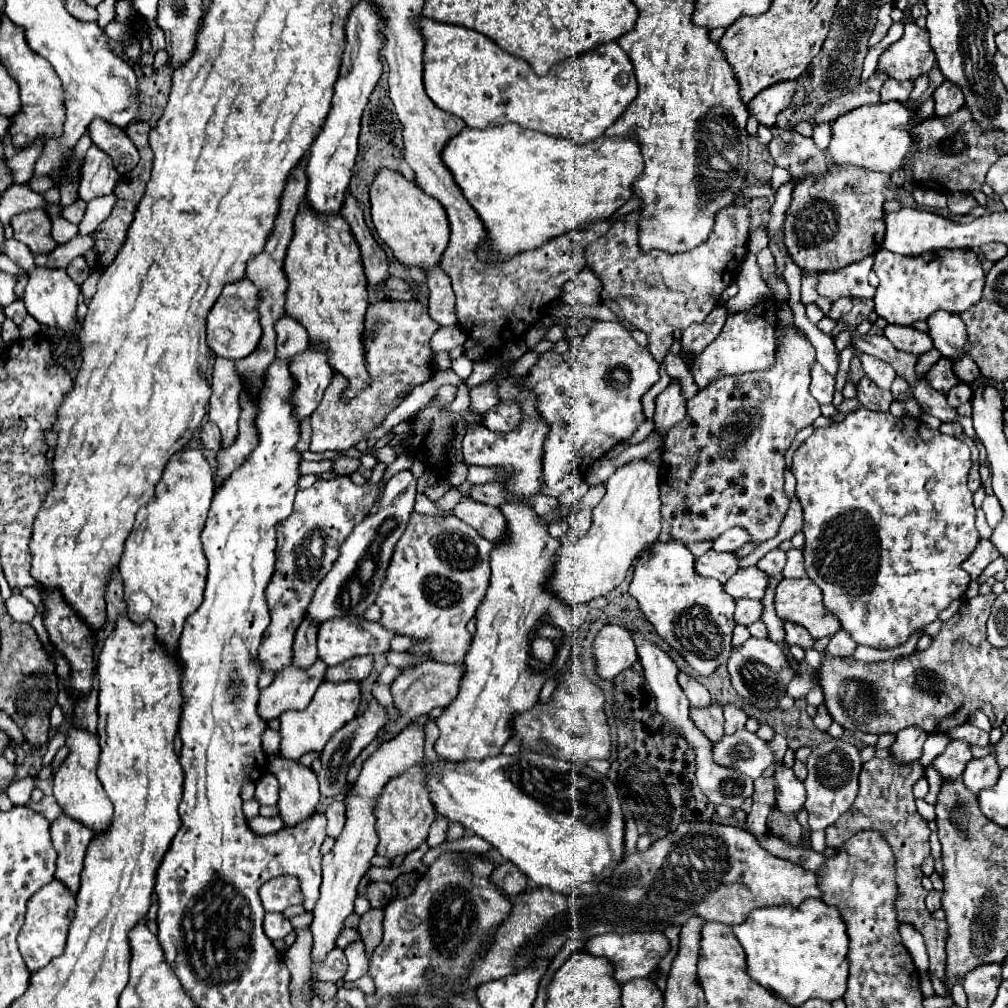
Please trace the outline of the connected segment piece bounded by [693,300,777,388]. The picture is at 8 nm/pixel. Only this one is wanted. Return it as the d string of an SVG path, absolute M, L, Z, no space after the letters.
M765 300L751 310L729 314L721 334L699 356L693 368L693 378L699 388L725 374L745 374L755 370L767 370L773 364L775 354L775 326L777 326L777 302Z

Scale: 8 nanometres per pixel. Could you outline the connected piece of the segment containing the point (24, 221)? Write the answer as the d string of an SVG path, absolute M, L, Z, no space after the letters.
M29 210L11 220L13 238L27 244L33 254L51 252L57 242L51 236L51 220L45 210Z

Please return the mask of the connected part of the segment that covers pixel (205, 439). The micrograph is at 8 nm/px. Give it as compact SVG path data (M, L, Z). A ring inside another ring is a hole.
M207 422L203 428L201 428L201 444L207 448L207 450L219 450L221 448L221 434L217 430L217 426L213 426L213 422Z

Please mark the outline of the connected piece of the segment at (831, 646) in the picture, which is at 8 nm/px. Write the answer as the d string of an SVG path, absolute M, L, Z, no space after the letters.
M841 630L831 638L823 656L825 658L847 658L855 652L855 648L857 648L857 644L853 642L853 638L849 638L849 634L845 630Z

